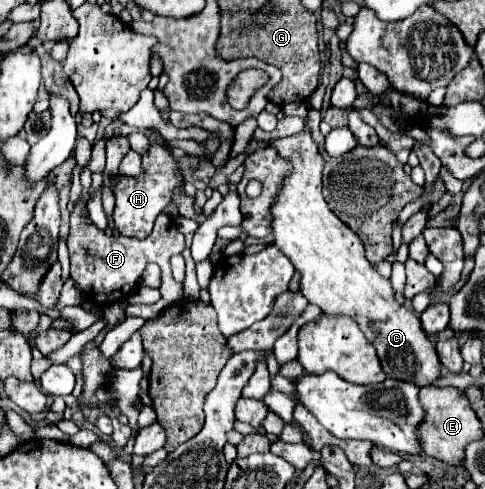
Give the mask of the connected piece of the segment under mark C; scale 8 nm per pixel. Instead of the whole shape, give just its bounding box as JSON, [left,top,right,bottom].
[270,129,442,387]

